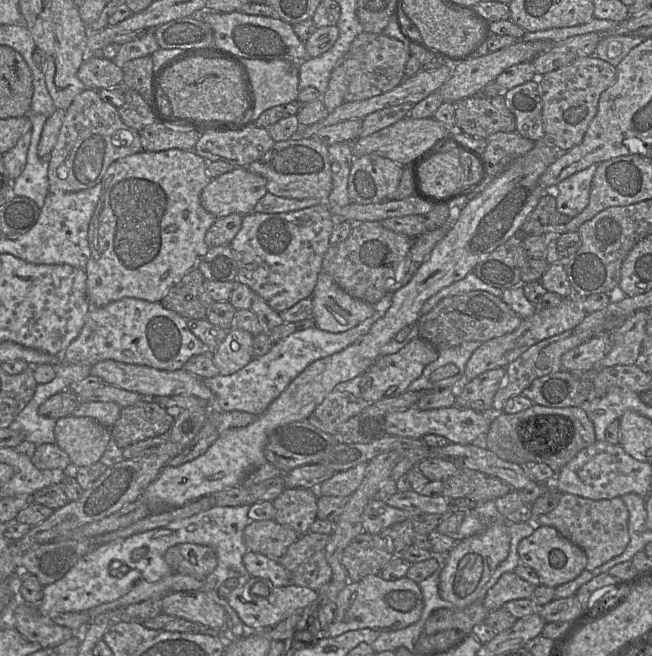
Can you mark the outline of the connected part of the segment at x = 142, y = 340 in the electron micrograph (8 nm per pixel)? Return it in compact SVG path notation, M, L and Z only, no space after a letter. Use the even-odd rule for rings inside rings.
M122 298L101 307L90 306L79 335L67 346L55 365L55 378L38 384L33 398L10 425L25 433L25 440L35 445L56 443L56 420L41 416L38 408L52 395L69 389L73 382L91 374L94 364L103 360L137 364L160 370L183 369L185 363L198 354L212 353L208 345L188 328L187 320L165 308L161 302L149 302L138 298Z

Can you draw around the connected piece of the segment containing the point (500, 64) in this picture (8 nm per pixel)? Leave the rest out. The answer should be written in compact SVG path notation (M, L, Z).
M521 40L498 51L479 55L466 62L454 65L452 75L436 92L440 96L442 102L449 103L455 103L461 99L475 96L478 90L488 83L495 81L498 75L507 68L521 62L531 62L537 55L547 52L552 46L557 46L555 41Z

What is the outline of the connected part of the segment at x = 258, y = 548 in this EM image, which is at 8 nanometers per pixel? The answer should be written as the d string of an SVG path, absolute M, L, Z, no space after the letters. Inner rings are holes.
M275 519L251 520L243 531L244 542L249 551L278 560L300 535Z

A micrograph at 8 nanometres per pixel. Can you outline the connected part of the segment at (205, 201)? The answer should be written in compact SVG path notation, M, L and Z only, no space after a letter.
M234 168L210 180L201 193L201 204L216 218L231 214L245 216L255 211L257 202L267 192L263 176L247 168Z

